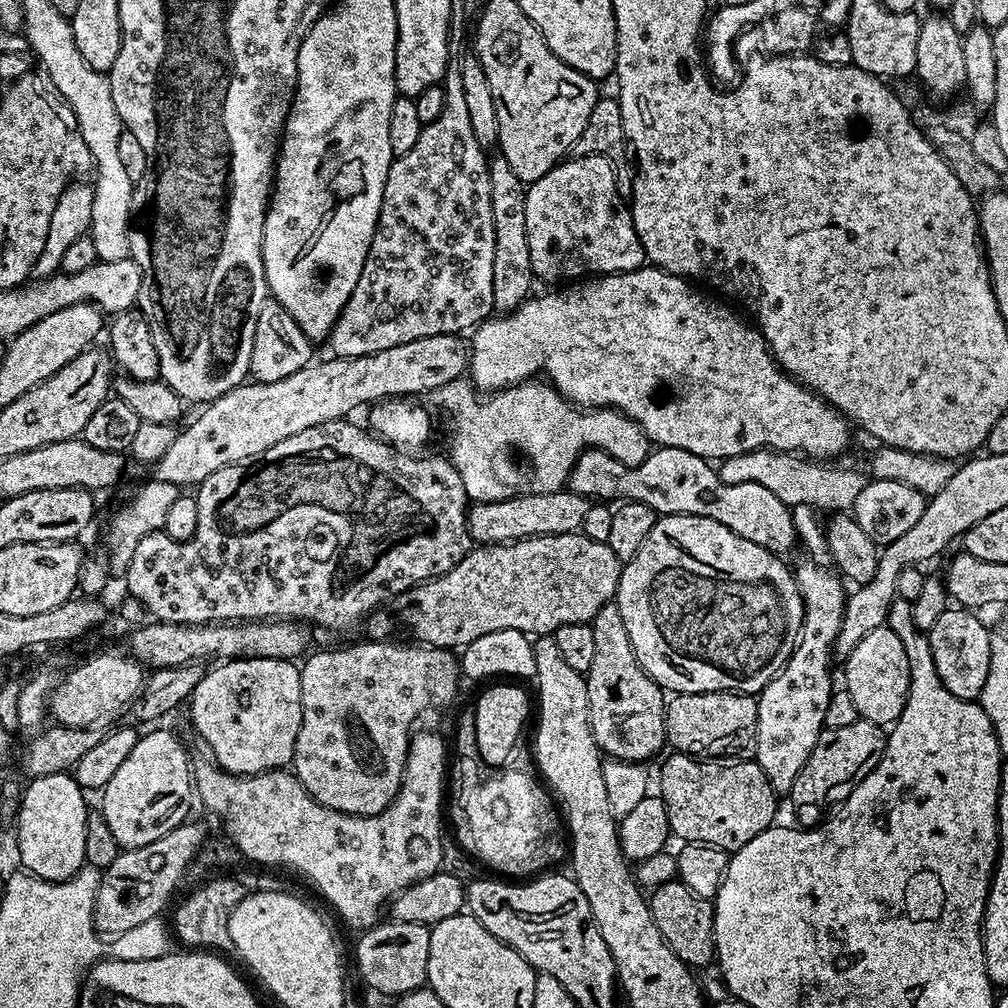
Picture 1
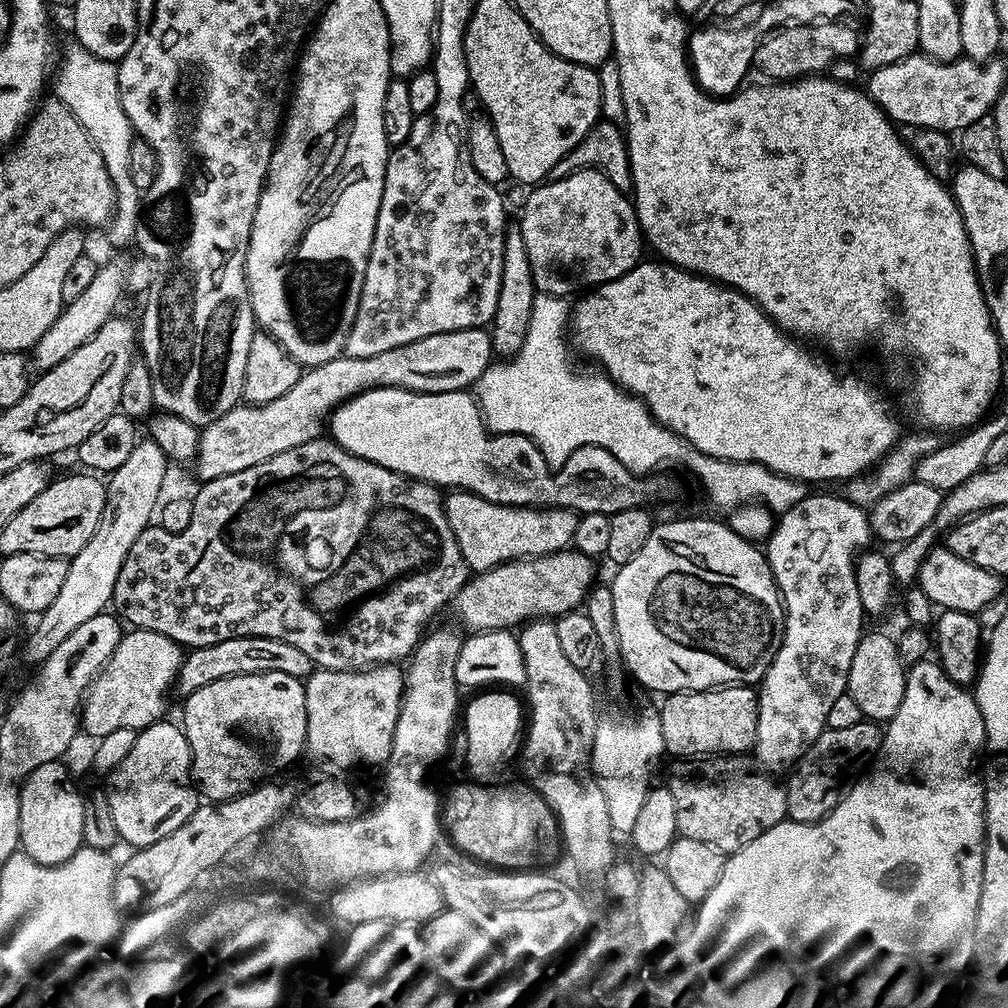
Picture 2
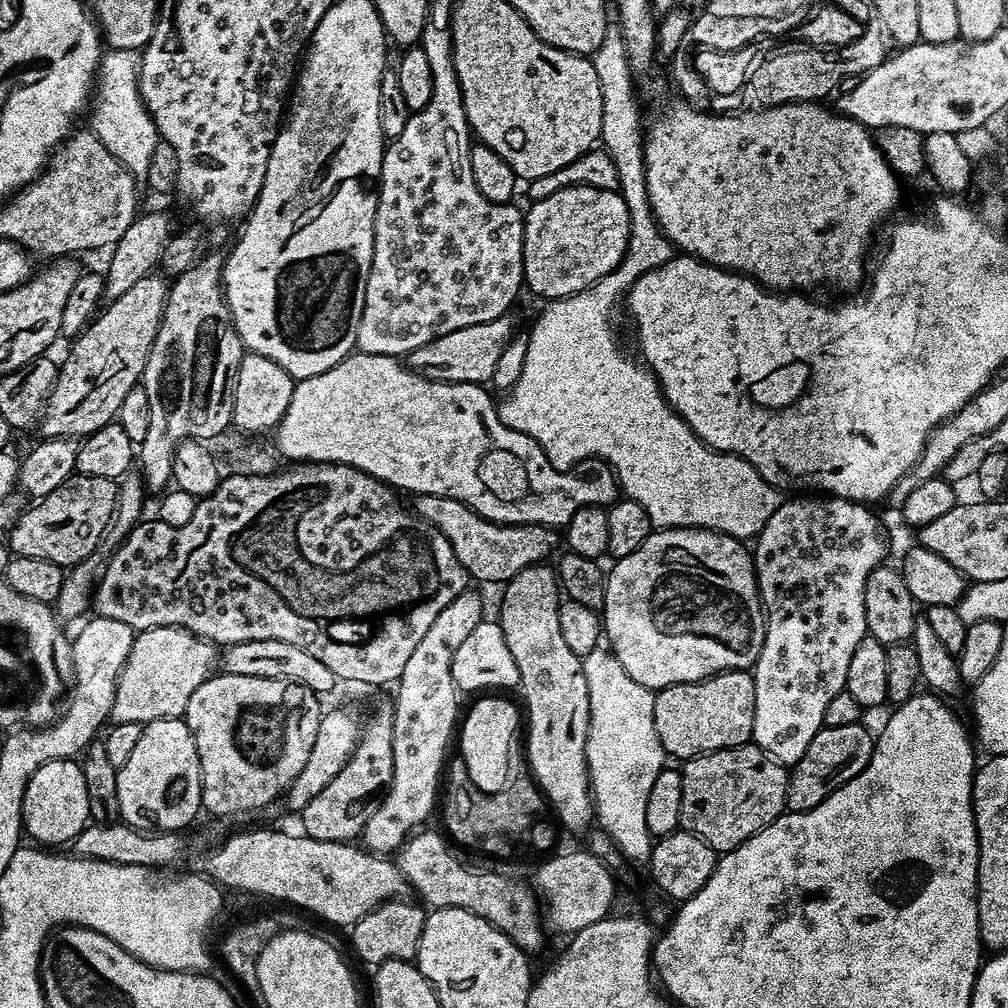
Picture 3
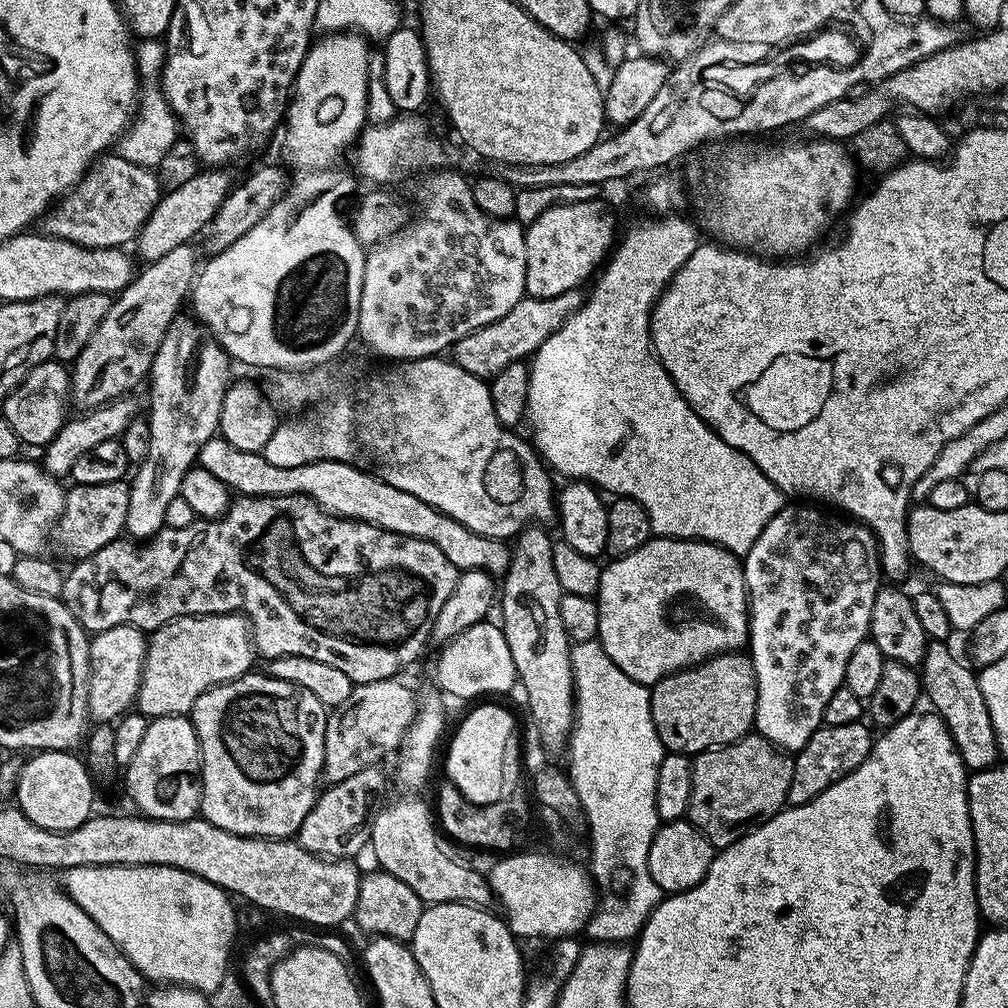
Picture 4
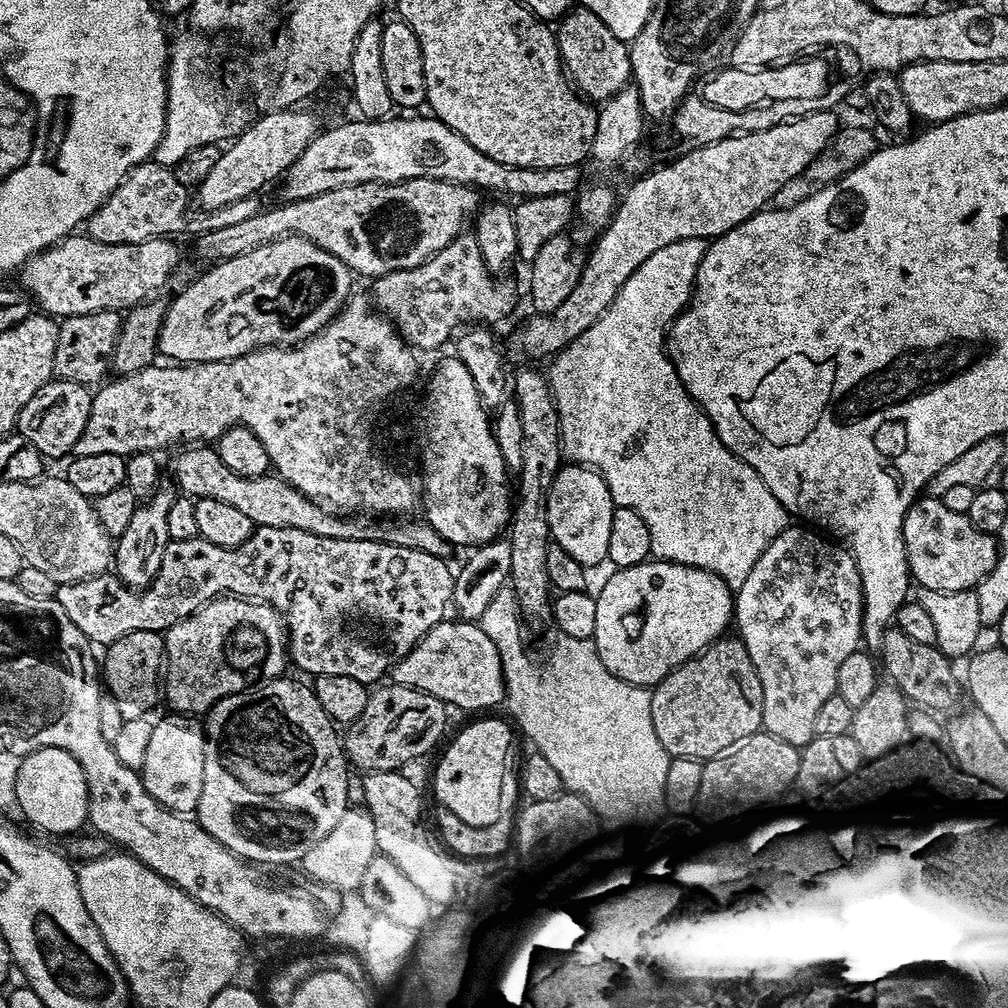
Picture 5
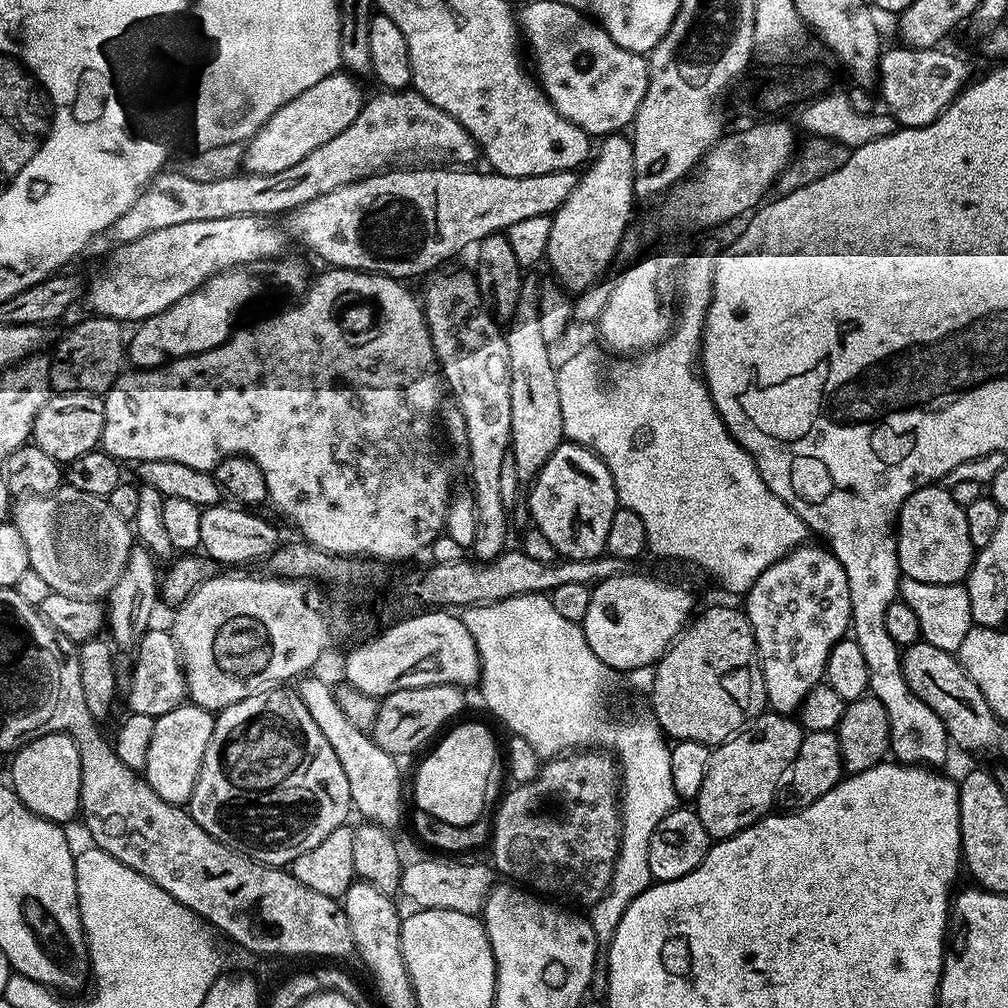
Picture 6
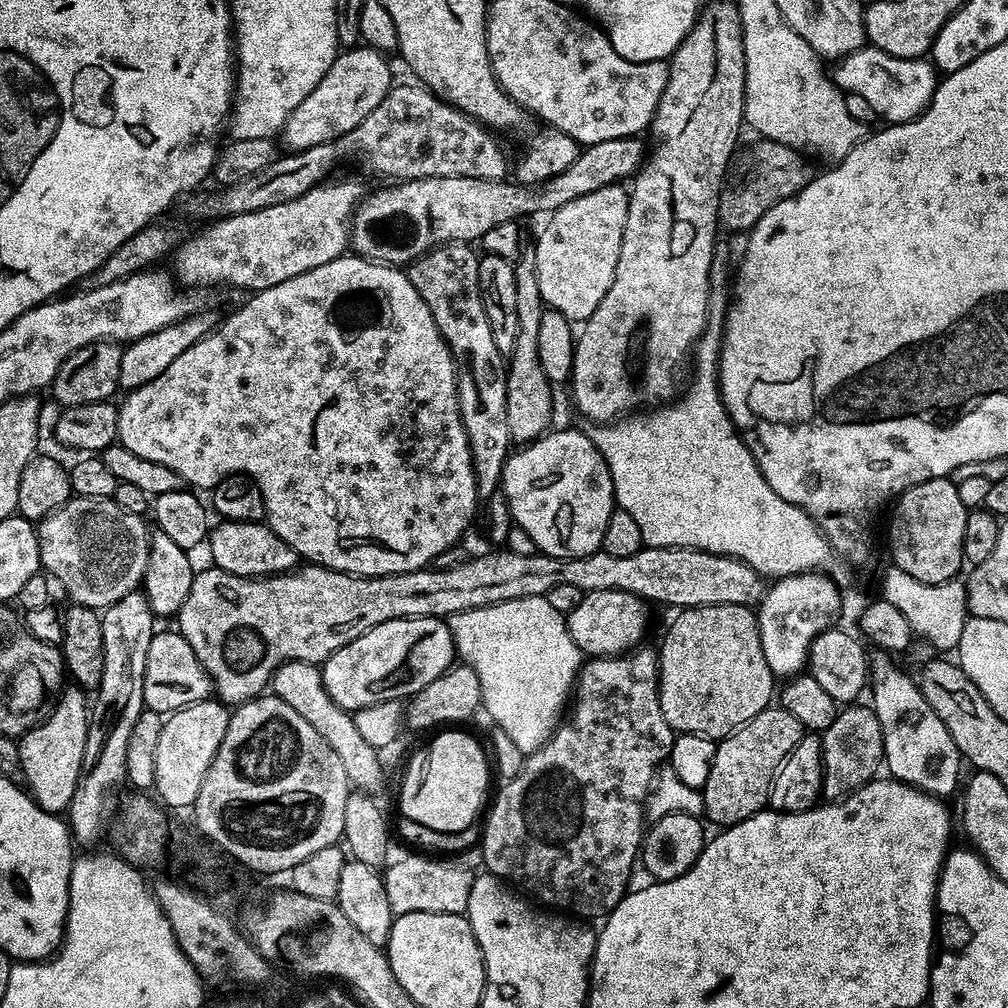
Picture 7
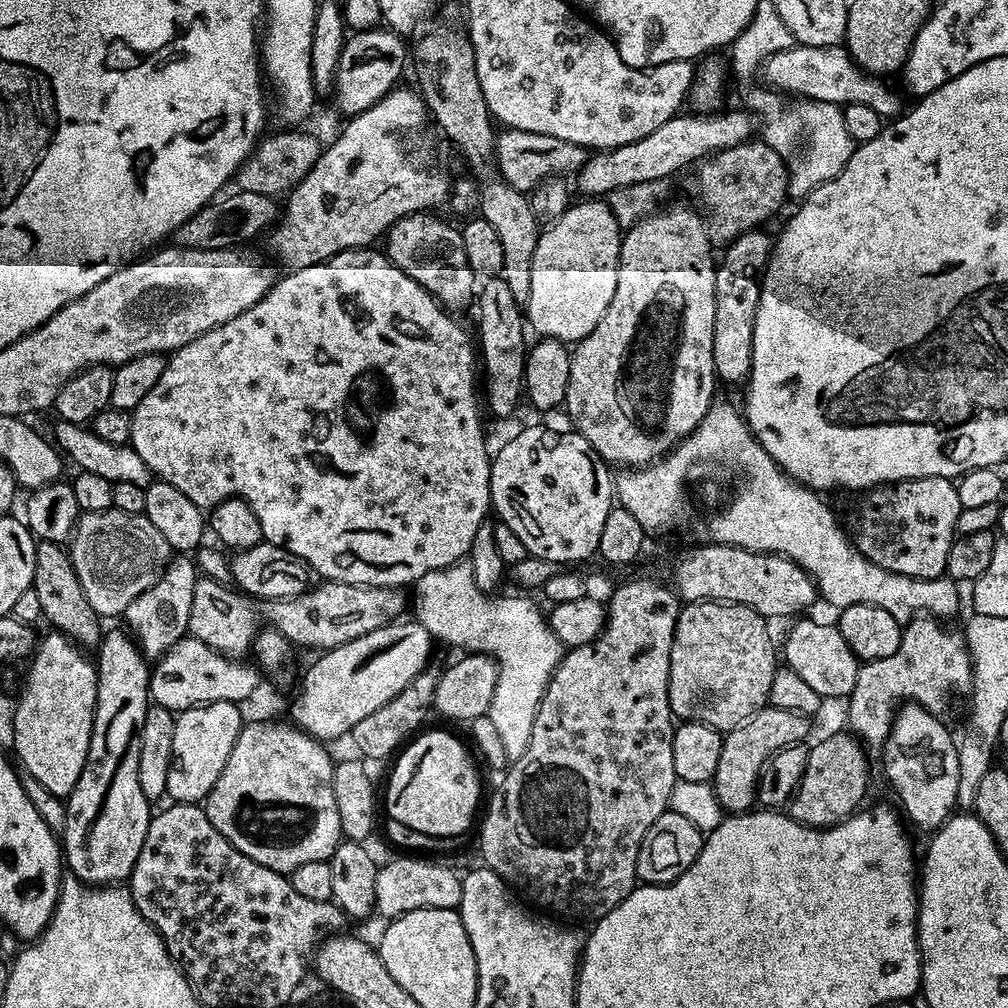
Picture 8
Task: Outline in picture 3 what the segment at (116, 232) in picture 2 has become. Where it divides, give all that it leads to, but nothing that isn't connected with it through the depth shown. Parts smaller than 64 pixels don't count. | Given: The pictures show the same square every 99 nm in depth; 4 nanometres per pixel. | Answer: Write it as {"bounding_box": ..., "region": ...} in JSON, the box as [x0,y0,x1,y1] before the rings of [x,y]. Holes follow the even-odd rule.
{"bounding_box":[90,48,161,174],"region":[[[108,48],[101,55],[94,81],[94,95],[90,100],[90,131],[100,139],[102,146],[106,146],[106,150],[110,150],[110,154],[114,154],[114,158],[118,158],[118,162],[122,162],[122,166],[133,174],[142,174],[148,169],[154,148],[161,142],[160,131],[140,96],[140,57],[141,53],[134,50]]]}

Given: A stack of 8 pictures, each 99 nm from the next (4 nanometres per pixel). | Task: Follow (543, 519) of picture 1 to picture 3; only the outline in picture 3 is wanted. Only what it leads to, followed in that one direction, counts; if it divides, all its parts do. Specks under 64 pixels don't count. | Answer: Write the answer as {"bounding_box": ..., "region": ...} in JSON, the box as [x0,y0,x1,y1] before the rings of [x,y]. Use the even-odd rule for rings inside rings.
{"bounding_box":[415,495,558,585],"region":[[[417,495],[415,500],[415,515],[438,528],[446,542],[450,542],[465,573],[484,584],[503,585],[523,568],[548,558],[544,556],[550,555],[556,544],[558,532],[555,528],[541,524],[495,524],[482,519],[474,509],[466,507],[462,502],[445,496]]]}

